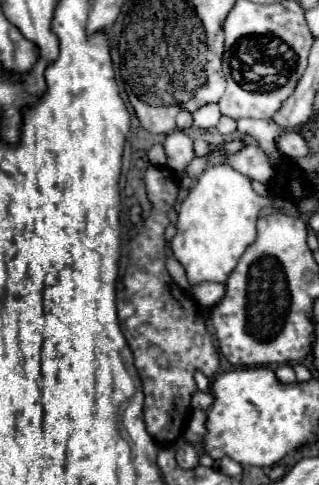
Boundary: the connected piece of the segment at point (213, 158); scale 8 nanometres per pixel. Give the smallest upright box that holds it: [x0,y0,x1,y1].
[194,139,246,167]

